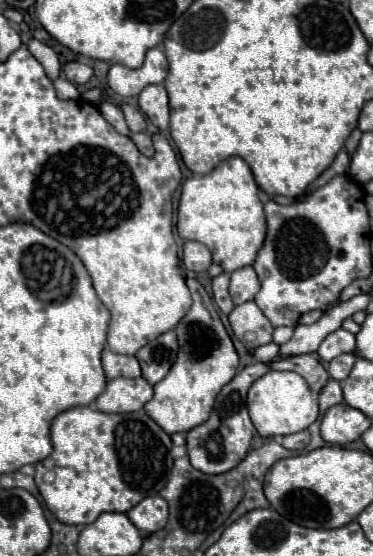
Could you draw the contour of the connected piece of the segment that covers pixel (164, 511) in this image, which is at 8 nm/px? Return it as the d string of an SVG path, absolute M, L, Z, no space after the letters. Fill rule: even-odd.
M148 496L142 502L138 502L132 510L126 512L132 522L136 522L136 528L144 534L162 530L168 522L168 504L162 496Z

